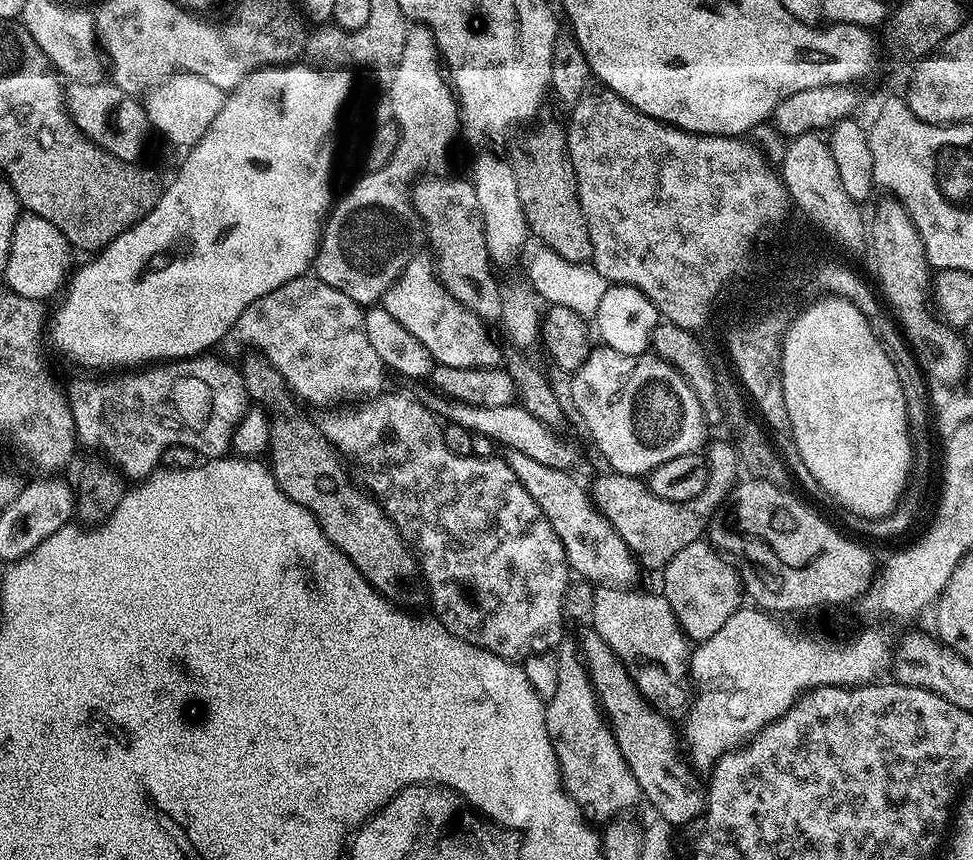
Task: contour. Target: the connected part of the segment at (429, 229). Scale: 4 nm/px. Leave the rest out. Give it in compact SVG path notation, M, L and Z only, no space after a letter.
M440 174L419 177L410 191L412 205L436 256L434 266L437 276L444 288L467 312L473 312L479 320L485 322L499 321L500 313L504 311L504 296L496 281L497 273L492 259L486 250L486 230L482 222L482 206L478 206L478 194L471 179L454 180L436 175Z

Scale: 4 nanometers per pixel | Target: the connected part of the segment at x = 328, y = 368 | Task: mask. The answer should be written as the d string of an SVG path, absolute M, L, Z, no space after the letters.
M305 274L286 282L286 286L278 286L278 290L270 290L270 294L258 298L258 302L250 302L228 331L226 340L236 348L252 348L248 350L269 360L305 405L328 408L331 404L348 404L351 400L368 402L385 391L386 367L370 346L364 316L365 309L342 294L342 290L334 290L334 286L326 286L326 282L316 279L315 275Z

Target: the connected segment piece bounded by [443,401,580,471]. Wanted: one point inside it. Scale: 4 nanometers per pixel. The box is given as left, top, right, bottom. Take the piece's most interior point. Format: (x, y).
(513, 426)

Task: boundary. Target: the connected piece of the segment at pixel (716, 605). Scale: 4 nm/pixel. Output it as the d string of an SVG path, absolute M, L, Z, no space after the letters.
M707 539L695 540L690 542L690 546L678 550L678 554L674 554L674 558L670 558L668 565L662 569L662 576L664 576L662 594L666 602L670 602L674 610L674 618L689 641L703 642L706 638L714 638L714 634L718 634L718 630L722 630L722 626L726 626L728 619L742 607L740 573L708 543Z

